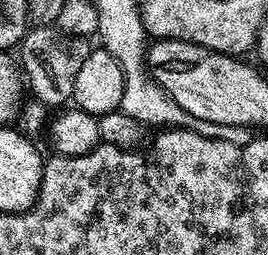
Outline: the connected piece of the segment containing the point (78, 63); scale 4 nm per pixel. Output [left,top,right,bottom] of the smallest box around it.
[18,25,89,109]

